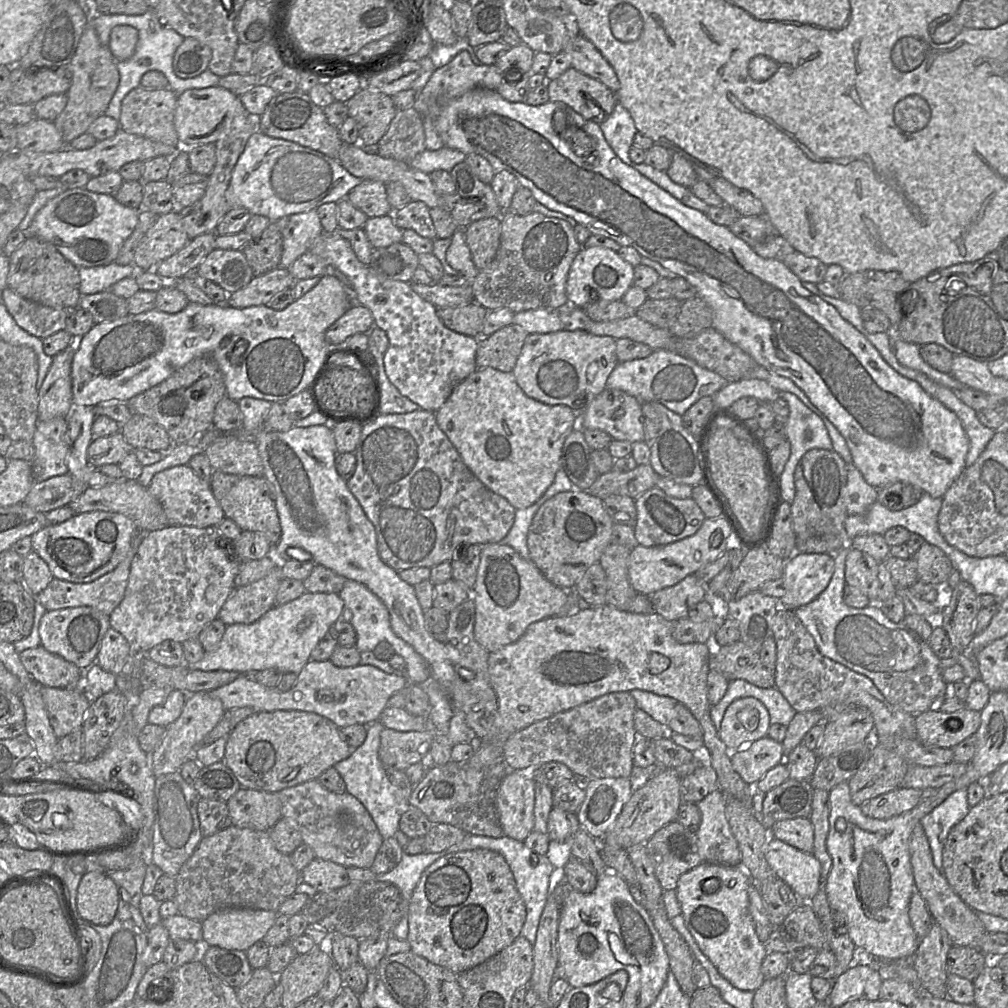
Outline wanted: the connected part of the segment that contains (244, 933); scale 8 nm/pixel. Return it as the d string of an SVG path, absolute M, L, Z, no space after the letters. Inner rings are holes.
M262 909L219 910L202 921L203 939L210 946L246 951L263 939L278 914Z

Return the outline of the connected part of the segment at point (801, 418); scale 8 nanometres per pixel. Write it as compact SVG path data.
M779 392L779 398L789 407L785 423L791 453L780 477L783 501L792 504L796 490L794 472L797 464L809 450L833 450L832 441L822 419L801 400L789 392Z

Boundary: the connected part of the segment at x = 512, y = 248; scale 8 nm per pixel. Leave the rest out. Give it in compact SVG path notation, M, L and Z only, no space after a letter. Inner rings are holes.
M510 210L501 216L501 235L498 251L485 268L479 270L470 281L474 302L488 311L507 308L514 313L534 310L556 310L568 303L566 282L570 267L583 246L577 241L573 226L559 218L545 216L539 212L518 215Z

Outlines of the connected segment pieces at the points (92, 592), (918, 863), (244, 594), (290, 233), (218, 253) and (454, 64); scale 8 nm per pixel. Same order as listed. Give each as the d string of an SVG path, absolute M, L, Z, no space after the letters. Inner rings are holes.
M137 532L133 536L128 554L111 572L90 583L72 583L54 578L42 592L35 596L35 600L39 601L47 611L86 606L110 616L124 598L131 563L145 534Z
M917 824L911 833L909 850L915 882L914 892L918 892L924 899L933 921L946 931L952 945L978 949L980 939L988 932L976 911L959 897L944 874L935 867L929 841L921 824Z
M279 567L256 582L236 588L222 606L218 618L226 626L256 622L276 605L282 579Z
M316 210L293 214L274 222L280 223L280 230L283 237L283 251L278 268L288 268L298 257L308 252L311 243L323 233Z
M214 249L196 271L204 279L219 285L228 295L245 288L255 277L240 250Z
M467 51L459 52L448 64L435 69L413 106L422 116L426 149L439 150L445 147L443 139L436 129L436 120L444 107L452 100L478 87L496 90L504 81L504 77L494 64L475 65Z

